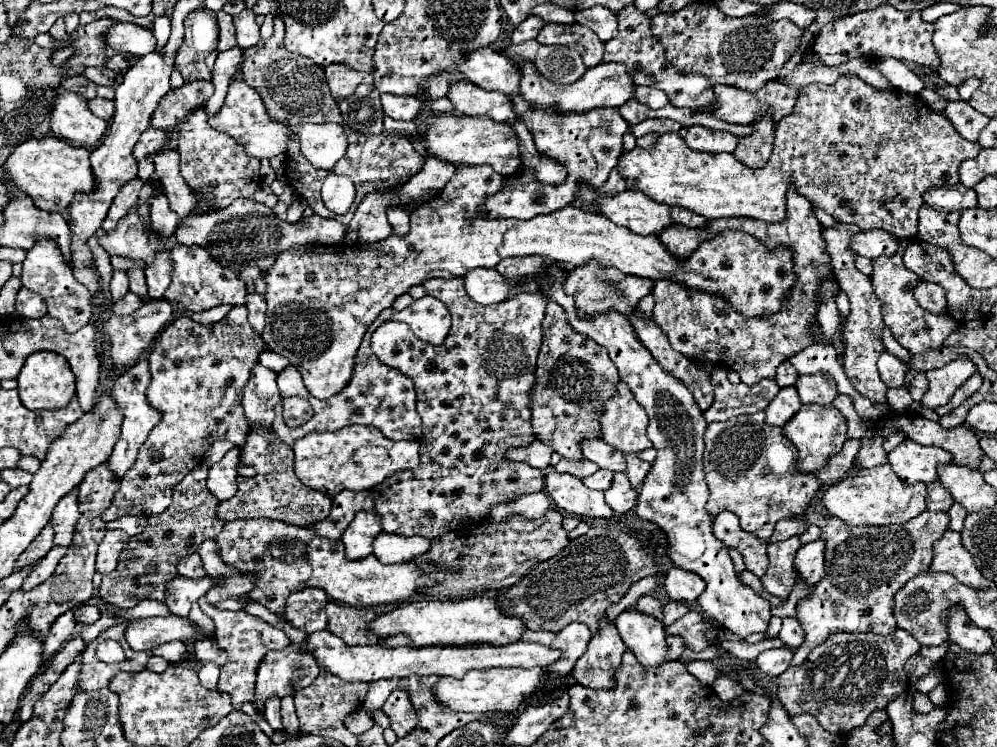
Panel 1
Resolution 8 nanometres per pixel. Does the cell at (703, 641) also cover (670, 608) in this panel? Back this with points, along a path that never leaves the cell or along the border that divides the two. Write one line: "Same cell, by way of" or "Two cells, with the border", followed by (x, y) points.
Two cells, with the border (666, 629), (673, 625), (680, 617), (686, 615), (690, 607)

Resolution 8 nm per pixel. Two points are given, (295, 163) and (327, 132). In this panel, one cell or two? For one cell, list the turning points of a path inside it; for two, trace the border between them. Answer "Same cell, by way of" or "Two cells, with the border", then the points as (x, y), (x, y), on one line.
Two cells, with the border (295, 136), (299, 138), (301, 150), (303, 151), (303, 154), (306, 156), (306, 159), (315, 168), (323, 169), (327, 172)

